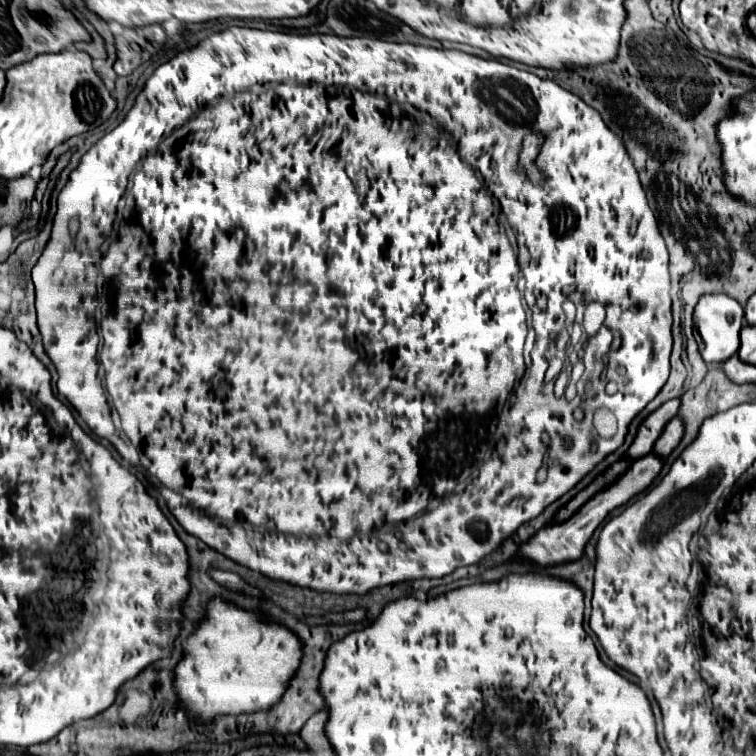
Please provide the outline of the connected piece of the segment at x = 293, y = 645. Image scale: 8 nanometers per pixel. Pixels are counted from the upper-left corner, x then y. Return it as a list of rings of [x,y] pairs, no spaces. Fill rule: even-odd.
[[[213,600],[207,620],[185,640],[185,658],[175,668],[175,688],[187,714],[197,714],[201,722],[219,714],[269,710],[281,700],[301,656],[301,642],[287,628],[263,622],[233,604]]]

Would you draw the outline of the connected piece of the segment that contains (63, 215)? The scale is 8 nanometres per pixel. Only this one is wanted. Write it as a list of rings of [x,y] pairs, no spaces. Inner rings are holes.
[[[235,26],[235,28],[227,28],[227,30],[223,30],[223,32],[219,32],[219,34],[213,34],[213,36],[209,36],[209,38],[205,38],[205,40],[203,40],[203,42],[199,42],[199,44],[197,44],[197,46],[193,46],[193,48],[189,48],[189,50],[183,50],[183,52],[179,52],[179,54],[177,54],[177,56],[175,56],[175,58],[171,58],[171,60],[169,60],[169,62],[165,62],[165,64],[161,64],[161,66],[159,66],[159,68],[157,68],[157,70],[155,70],[155,72],[153,72],[153,76],[151,76],[151,78],[149,78],[149,80],[147,80],[147,84],[145,84],[145,88],[143,88],[143,90],[141,90],[141,92],[139,92],[139,96],[137,96],[137,100],[135,100],[135,106],[133,106],[133,108],[131,108],[131,110],[129,110],[129,114],[127,114],[127,118],[125,118],[125,120],[123,120],[123,122],[121,122],[121,124],[119,124],[119,126],[117,126],[117,128],[115,128],[115,130],[113,130],[113,132],[109,132],[109,134],[107,134],[107,136],[103,136],[103,138],[101,138],[101,140],[99,140],[99,142],[97,142],[97,144],[95,144],[95,146],[93,146],[93,148],[91,148],[91,150],[89,150],[89,152],[87,152],[87,154],[85,154],[85,156],[83,156],[83,158],[81,158],[81,162],[79,162],[79,166],[77,166],[77,168],[75,168],[75,170],[73,170],[73,172],[71,172],[71,176],[69,176],[69,182],[67,182],[67,186],[65,186],[65,188],[63,188],[63,190],[61,190],[61,194],[59,194],[59,202],[57,202],[57,214],[55,214],[55,222],[53,222],[53,232],[51,232],[51,238],[49,238],[49,242],[47,242],[47,246],[45,246],[45,250],[43,250],[43,254],[41,254],[41,258],[39,258],[39,262],[37,262],[37,264],[35,264],[35,268],[33,268],[33,284],[35,284],[35,296],[37,296],[37,300],[35,300],[35,306],[37,306],[37,322],[39,322],[39,330],[41,330],[41,336],[43,336],[43,346],[45,346],[45,352],[47,352],[47,356],[49,356],[49,358],[51,358],[51,362],[53,362],[53,364],[55,364],[55,368],[57,368],[57,374],[59,374],[59,379],[58,379],[58,380],[57,380],[57,383],[56,383],[56,387],[57,387],[57,392],[58,392],[58,395],[59,395],[59,396],[60,396],[60,398],[61,398],[61,399],[64,399],[64,400],[67,400],[67,401],[68,401],[68,403],[69,403],[69,404],[70,404],[70,405],[71,405],[71,406],[73,406],[73,408],[75,408],[75,410],[77,410],[77,412],[79,412],[79,416],[81,416],[81,418],[83,418],[83,420],[85,420],[85,422],[87,422],[87,426],[89,426],[89,428],[91,428],[91,430],[93,430],[93,432],[95,432],[95,434],[97,434],[97,436],[99,436],[99,438],[107,438],[107,440],[109,440],[109,442],[111,442],[111,444],[113,444],[113,446],[115,446],[115,448],[117,448],[117,452],[119,452],[119,454],[121,454],[121,456],[123,456],[123,458],[125,458],[125,460],[127,460],[127,442],[125,442],[125,440],[121,440],[121,438],[119,438],[119,434],[117,434],[117,430],[115,430],[115,426],[113,426],[113,420],[111,420],[111,408],[109,408],[109,404],[107,404],[107,400],[105,400],[105,394],[103,394],[103,388],[101,388],[101,380],[99,380],[99,376],[97,376],[97,368],[99,368],[99,362],[97,362],[97,324],[95,324],[95,310],[97,310],[97,302],[95,302],[95,296],[97,296],[97,284],[95,284],[95,282],[97,282],[97,276],[99,276],[99,264],[101,264],[101,272],[103,272],[103,278],[105,278],[105,288],[107,288],[107,306],[105,306],[105,308],[103,308],[103,318],[101,318],[101,334],[103,334],[103,340],[105,340],[105,344],[103,344],[103,350],[101,350],[101,364],[103,364],[103,368],[105,368],[105,386],[107,386],[107,390],[109,390],[109,394],[111,394],[111,398],[113,398],[113,406],[115,406],[115,410],[117,410],[117,412],[119,412],[119,418],[121,418],[121,428],[123,428],[123,432],[125,432],[125,434],[127,434],[127,438],[129,438],[129,440],[131,440],[131,444],[133,444],[133,446],[135,446],[135,450],[137,450],[137,452],[139,452],[139,460],[141,460],[141,464],[143,464],[143,466],[145,466],[145,470],[149,470],[149,474],[151,474],[151,476],[155,476],[155,478],[157,478],[157,480],[159,480],[159,482],[161,482],[161,484],[163,484],[163,486],[167,486],[167,488],[171,488],[171,490],[177,490],[177,494],[181,494],[181,496],[183,496],[183,500],[185,500],[185,502],[183,502],[183,500],[169,500],[169,510],[171,510],[171,512],[173,512],[173,516],[175,516],[175,518],[177,518],[177,522],[179,522],[179,524],[181,524],[181,526],[183,526],[183,528],[185,528],[185,532],[189,532],[189,534],[191,534],[191,536],[195,536],[195,538],[199,538],[199,540],[203,540],[203,542],[205,542],[205,544],[207,544],[207,546],[209,546],[209,548],[213,548],[213,550],[217,550],[217,552],[221,552],[221,554],[223,554],[223,556],[227,556],[227,558],[231,558],[231,560],[233,560],[233,562],[237,562],[237,564],[241,564],[241,566],[245,566],[245,568],[249,568],[249,570],[255,570],[255,572],[259,572],[259,574],[263,574],[263,576],[267,576],[267,578],[271,578],[271,580],[281,580],[281,582],[289,582],[289,584],[293,584],[293,586],[301,586],[301,588],[309,588],[309,590],[315,590],[315,592],[333,592],[333,594],[367,594],[367,592],[369,592],[369,590],[373,590],[373,588],[381,588],[381,586],[389,586],[389,584],[399,584],[399,582],[409,582],[409,580],[421,580],[421,578],[443,578],[443,576],[447,576],[447,574],[451,574],[451,572],[453,572],[453,570],[455,570],[455,568],[461,568],[461,566],[471,566],[471,564],[477,564],[477,562],[481,562],[481,560],[483,560],[483,558],[485,558],[485,556],[487,556],[487,554],[491,554],[491,552],[493,552],[493,550],[497,550],[497,548],[499,548],[499,544],[501,544],[501,542],[503,542],[503,540],[505,540],[505,538],[509,538],[509,536],[511,536],[511,534],[513,534],[513,532],[515,532],[515,530],[517,530],[517,528],[519,528],[519,526],[521,526],[521,524],[525,524],[525,522],[529,522],[529,520],[533,520],[533,518],[537,518],[537,516],[539,516],[539,514],[541,514],[541,512],[543,512],[543,510],[545,510],[545,508],[547,508],[547,506],[549,506],[549,504],[553,504],[553,502],[555,502],[555,500],[559,500],[559,498],[561,498],[561,496],[563,496],[563,494],[565,494],[565,492],[569,492],[569,490],[571,490],[571,488],[573,488],[573,486],[575,486],[575,484],[577,484],[577,482],[579,482],[579,480],[581,480],[581,478],[583,478],[583,476],[585,476],[585,474],[589,474],[589,472],[591,472],[591,470],[593,470],[593,468],[595,468],[595,466],[597,466],[597,464],[599,464],[599,462],[601,462],[601,460],[603,460],[603,458],[605,458],[605,456],[609,456],[609,454],[611,454],[611,452],[615,452],[615,450],[617,450],[617,448],[619,448],[619,446],[621,446],[621,444],[623,444],[623,440],[625,440],[625,434],[627,434],[627,428],[629,428],[629,422],[631,422],[631,420],[633,420],[633,418],[635,418],[635,416],[637,416],[637,414],[639,414],[639,412],[641,412],[641,410],[643,410],[643,408],[645,408],[645,406],[647,406],[647,404],[649,404],[649,402],[651,402],[651,400],[653,400],[653,398],[655,398],[655,396],[657,396],[657,392],[659,392],[659,390],[661,390],[661,388],[663,388],[663,386],[665,386],[665,382],[667,382],[667,378],[669,378],[669,370],[671,370],[671,364],[669,364],[669,356],[671,356],[671,346],[673,346],[673,338],[671,338],[671,324],[673,324],[673,316],[671,316],[671,296],[669,296],[669,288],[671,288],[671,284],[669,284],[669,268],[667,268],[667,266],[669,266],[669,254],[667,254],[667,248],[665,248],[665,240],[663,240],[663,236],[661,236],[661,232],[659,232],[659,226],[657,226],[657,220],[655,220],[655,214],[653,214],[653,212],[651,212],[651,208],[649,208],[649,204],[647,204],[647,198],[645,198],[645,192],[643,192],[643,188],[641,188],[641,182],[639,182],[639,174],[637,174],[637,170],[635,170],[635,166],[633,166],[633,162],[631,162],[631,158],[629,158],[629,154],[627,154],[627,152],[625,152],[625,146],[623,146],[623,142],[621,142],[621,138],[619,138],[619,136],[617,136],[617,134],[613,134],[613,132],[611,132],[611,130],[609,130],[609,128],[607,128],[607,124],[605,124],[605,122],[603,122],[603,120],[601,120],[601,116],[599,116],[599,112],[597,112],[597,110],[595,110],[595,108],[591,108],[591,106],[587,106],[587,104],[585,104],[585,102],[583,102],[583,100],[581,100],[581,98],[579,98],[579,96],[575,96],[575,94],[571,94],[571,92],[569,92],[569,90],[565,90],[565,88],[561,88],[561,86],[559,86],[559,84],[555,84],[555,82],[553,82],[553,80],[549,80],[549,78],[539,78],[539,76],[535,76],[535,74],[531,74],[531,72],[525,72],[525,70],[519,70],[519,68],[515,68],[515,66],[509,66],[509,64],[503,64],[503,62],[499,62],[499,60],[485,60],[485,58],[479,58],[479,56],[473,56],[473,54],[465,54],[465,52],[461,52],[461,50],[439,50],[439,48],[429,48],[429,46],[419,46],[419,44],[397,44],[397,42],[385,42],[385,40],[377,40],[377,38],[343,38],[343,36],[337,36],[337,35],[334,35],[334,34],[301,34],[301,33],[299,33],[299,32],[297,32],[297,31],[290,31],[290,32],[284,32],[284,31],[283,31],[283,32],[281,32],[281,30],[273,30],[273,29],[265,29],[265,30],[260,30],[260,29],[252,29],[252,28],[237,28],[237,26]],[[525,132],[549,132],[549,138],[547,138],[547,142],[545,142],[545,144],[543,144],[543,146],[541,146],[541,152],[539,152],[539,156],[537,156],[537,168],[539,168],[539,170],[541,170],[541,172],[543,172],[543,174],[545,174],[545,180],[543,180],[543,182],[537,182],[537,184],[533,184],[533,182],[531,182],[531,180],[527,180],[527,178],[525,178],[525,176],[521,176],[521,172],[519,172],[519,166],[517,166],[517,150],[519,150],[519,146],[521,146],[521,140],[523,140],[523,134],[525,134]],[[133,172],[135,172],[135,176],[133,176],[133,188],[131,188],[131,190],[129,190],[129,192],[127,192],[127,194],[125,194],[125,186],[127,186],[127,180],[129,180],[129,176],[131,176],[131,174],[133,174]],[[477,172],[479,172],[479,174],[481,174],[481,176],[483,176],[483,178],[485,178],[485,184],[487,184],[487,188],[489,188],[489,190],[491,190],[491,194],[493,194],[493,196],[495,196],[495,200],[497,200],[497,202],[499,202],[499,206],[501,206],[501,214],[503,214],[503,216],[507,216],[507,220],[509,220],[509,224],[511,224],[511,228],[513,228],[513,232],[515,232],[515,236],[517,236],[517,246],[519,246],[519,262],[517,262],[517,254],[515,254],[515,250],[513,250],[513,246],[511,246],[511,242],[509,242],[509,238],[507,238],[507,234],[505,234],[505,226],[503,226],[503,222],[501,222],[501,220],[499,220],[499,214],[497,214],[497,212],[495,212],[495,204],[493,204],[493,196],[491,196],[491,194],[489,194],[489,190],[485,190],[485,184],[483,184],[483,180],[481,180],[481,178],[479,178],[479,176],[477,176]],[[123,194],[125,194],[125,208],[123,208],[123,210],[121,210],[121,216],[119,216],[119,222],[117,222],[117,226],[115,226],[115,230],[112,230],[112,232],[111,232],[111,226],[113,226],[113,218],[115,218],[115,216],[117,216],[117,204],[119,204],[119,200],[121,200],[121,196],[123,196]],[[519,291],[520,291],[520,292],[523,292],[523,291],[524,291],[524,299],[525,299],[525,301],[526,301],[526,303],[527,303],[527,305],[528,305],[528,306],[531,306],[531,310],[533,310],[533,318],[531,318],[531,319],[530,319],[530,318],[527,318],[527,322],[525,322],[525,310],[523,310],[523,306],[521,306],[521,294],[519,294]],[[571,292],[583,292],[583,296],[585,296],[585,300],[597,300],[597,302],[603,302],[603,304],[605,304],[605,308],[607,308],[607,318],[605,318],[605,328],[607,328],[607,330],[609,330],[609,332],[613,332],[613,336],[615,336],[615,346],[613,346],[613,354],[611,354],[611,348],[609,348],[609,354],[607,354],[607,356],[611,356],[611,358],[607,358],[607,362],[603,362],[603,364],[599,364],[599,366],[601,366],[601,368],[597,368],[597,381],[595,381],[595,380],[591,380],[591,379],[590,379],[590,380],[581,380],[581,381],[579,381],[579,382],[578,382],[578,384],[577,384],[577,386],[578,386],[578,387],[577,387],[577,392],[578,392],[578,393],[577,393],[577,394],[578,394],[578,395],[579,395],[579,394],[586,394],[586,395],[587,395],[587,400],[586,400],[586,401],[585,401],[585,402],[582,402],[582,403],[581,403],[581,405],[582,405],[582,407],[583,407],[583,408],[584,408],[584,410],[585,410],[585,416],[584,416],[584,419],[583,419],[583,420],[582,420],[582,421],[577,421],[577,420],[576,420],[576,419],[575,419],[575,418],[574,418],[574,416],[573,416],[573,412],[574,412],[574,409],[575,409],[575,408],[576,408],[576,407],[577,407],[577,406],[578,406],[578,405],[579,405],[579,399],[576,399],[576,398],[575,398],[575,399],[574,399],[574,400],[573,400],[573,401],[570,401],[570,402],[568,402],[568,401],[566,401],[566,400],[565,400],[565,398],[564,398],[564,397],[560,397],[560,398],[555,398],[555,396],[549,396],[549,390],[547,390],[547,388],[543,388],[543,376],[545,376],[545,372],[547,372],[547,366],[549,366],[549,360],[551,360],[551,358],[553,358],[553,348],[555,348],[555,338],[557,338],[557,334],[559,334],[559,332],[561,332],[561,328],[563,328],[563,320],[565,320],[565,314],[563,314],[563,308],[561,308],[561,304],[563,304],[563,300],[565,300],[565,298],[567,298],[567,296],[569,296],[569,294],[571,294]],[[525,364],[526,364],[526,368],[527,368],[527,369],[528,369],[528,368],[529,368],[529,370],[527,370],[527,372],[525,372],[525,376],[523,376],[523,368],[525,368]],[[609,382],[613,382],[613,386],[615,386],[615,392],[613,392],[613,394],[609,394],[609,390],[607,390],[607,386],[609,386]],[[511,388],[515,388],[515,389],[514,389],[514,393],[515,393],[515,400],[517,400],[517,402],[515,402],[515,403],[514,403],[514,404],[513,404],[513,405],[512,405],[512,404],[511,404],[511,405],[510,405],[510,406],[509,406],[509,408],[508,408],[508,407],[507,407],[507,409],[504,409],[504,406],[505,406],[505,402],[507,402],[507,398],[509,398],[509,394],[511,394]],[[600,407],[607,407],[607,408],[609,408],[609,410],[613,410],[613,412],[615,412],[615,416],[617,416],[617,420],[619,420],[619,432],[617,432],[617,434],[615,434],[615,436],[613,436],[613,438],[609,438],[609,440],[605,440],[605,438],[601,438],[601,436],[599,436],[599,434],[597,434],[597,432],[595,432],[595,428],[594,428],[594,426],[593,426],[593,412],[595,412],[595,410],[596,410],[596,409],[598,409],[598,408],[600,408]],[[499,412],[507,412],[507,414],[506,414],[506,416],[505,416],[505,417],[504,417],[504,418],[503,418],[503,419],[502,419],[502,420],[500,420],[500,419],[499,419]],[[497,429],[502,429],[502,431],[503,431],[503,438],[497,438],[497,440],[495,440],[495,430],[497,430]],[[541,468],[545,468],[545,472],[547,472],[547,476],[545,476],[545,480],[541,480],[541,482],[537,482],[537,472],[539,472],[539,470],[541,470]],[[431,500],[437,500],[437,502],[435,502],[435,504],[437,504],[437,506],[435,506],[435,508],[429,508],[429,502],[431,502]],[[397,522],[403,522],[403,526],[401,526],[401,534],[397,534],[397,546],[389,546],[389,550],[385,550],[385,534],[371,534],[371,532],[375,532],[375,530],[377,530],[377,528],[381,528],[381,526],[385,526],[385,524],[397,524]],[[417,548],[419,548],[419,562],[407,562],[407,560],[409,560],[409,552],[417,552]]]

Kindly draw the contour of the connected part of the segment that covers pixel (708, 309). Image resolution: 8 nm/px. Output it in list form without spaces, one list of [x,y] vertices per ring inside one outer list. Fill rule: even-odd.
[[[707,294],[699,300],[693,314],[695,330],[699,334],[699,352],[703,360],[709,362],[725,362],[725,358],[731,358],[739,350],[739,330],[743,326],[743,306],[729,298],[727,294]],[[733,314],[733,322],[727,322],[727,316]]]

